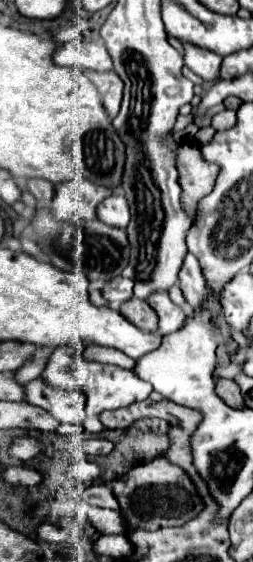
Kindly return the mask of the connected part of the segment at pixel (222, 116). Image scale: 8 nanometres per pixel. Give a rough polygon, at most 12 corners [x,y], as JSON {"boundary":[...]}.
{"boundary":[[224,110],[212,118],[218,132],[230,130],[236,124],[236,112]]}

